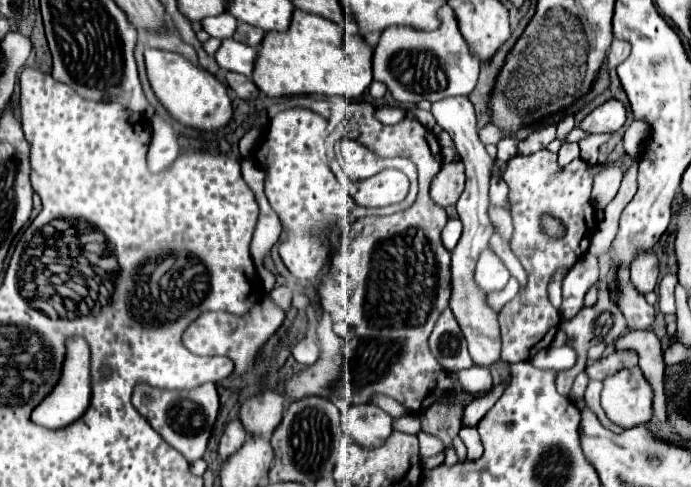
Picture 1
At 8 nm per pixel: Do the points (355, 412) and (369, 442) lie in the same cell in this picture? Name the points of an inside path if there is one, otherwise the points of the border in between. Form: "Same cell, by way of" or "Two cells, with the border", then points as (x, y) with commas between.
Same cell, by way of (352, 423)

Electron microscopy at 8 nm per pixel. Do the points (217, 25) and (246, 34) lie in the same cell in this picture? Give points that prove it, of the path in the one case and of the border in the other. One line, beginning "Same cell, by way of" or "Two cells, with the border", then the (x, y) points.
Two cells, with the border (232, 38), (239, 23)

